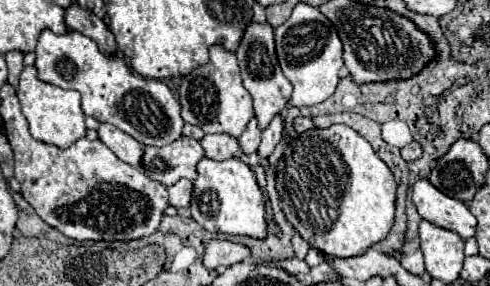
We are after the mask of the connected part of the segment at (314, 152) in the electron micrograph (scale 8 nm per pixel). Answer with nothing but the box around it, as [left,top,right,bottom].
[277,124,397,256]

